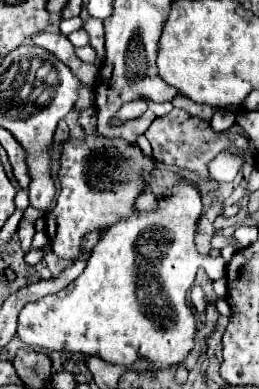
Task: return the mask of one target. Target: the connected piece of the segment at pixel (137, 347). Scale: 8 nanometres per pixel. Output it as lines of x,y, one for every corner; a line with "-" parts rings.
178,176
176,184
158,198
154,210
134,212
130,218
112,224
92,248
88,264
76,282
22,308
18,318
18,336
22,342
34,350
56,348
64,352
84,352
114,364
130,364
140,358
150,358
156,370
182,362
194,346
194,310
186,300
186,292
194,284
196,270
203,267
213,281
224,278
226,264
235,253
233,245
221,249
221,256
215,258
196,252
194,234
202,208
198,188
190,178

